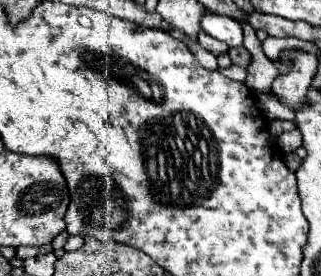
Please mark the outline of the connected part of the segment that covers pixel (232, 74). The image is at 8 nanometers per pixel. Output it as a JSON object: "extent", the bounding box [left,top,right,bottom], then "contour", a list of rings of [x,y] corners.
{"extent":[218,65,247,82],"contour":[[[231,65],[227,68],[218,68],[218,71],[234,81],[244,82],[247,77],[246,68],[241,68],[235,65]]]}

